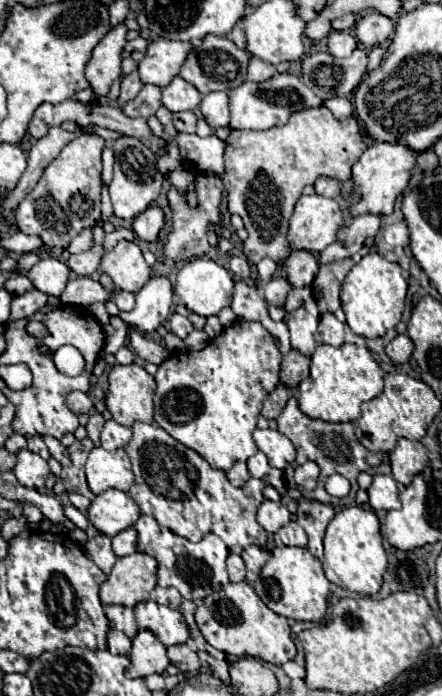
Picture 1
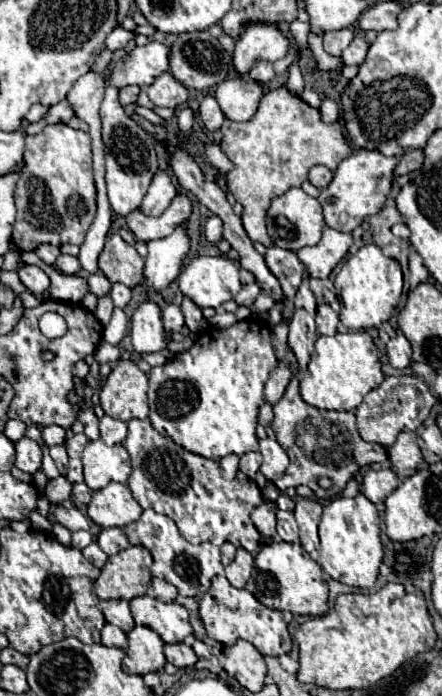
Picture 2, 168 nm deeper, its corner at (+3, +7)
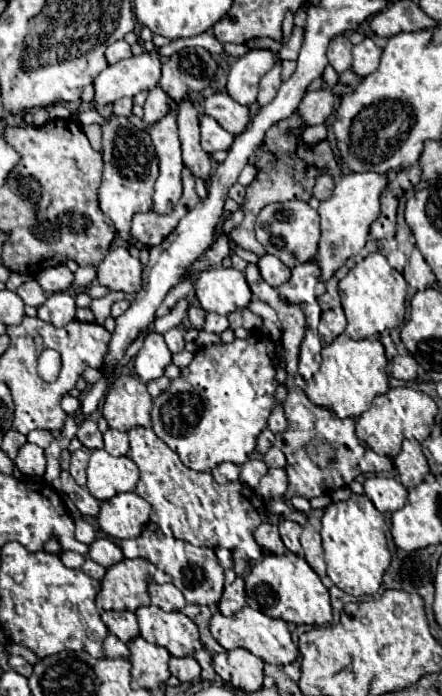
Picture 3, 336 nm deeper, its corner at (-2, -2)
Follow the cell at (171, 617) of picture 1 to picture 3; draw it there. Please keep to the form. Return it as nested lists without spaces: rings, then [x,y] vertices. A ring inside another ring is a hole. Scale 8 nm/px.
[[[148,605],[136,611],[140,635],[154,645],[170,651],[174,657],[186,657],[194,653],[198,643],[198,627],[180,611],[166,613],[160,607]]]

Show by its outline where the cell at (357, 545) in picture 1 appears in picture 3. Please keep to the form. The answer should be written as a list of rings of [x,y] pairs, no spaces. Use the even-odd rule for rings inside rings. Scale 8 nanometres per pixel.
[[[352,493],[348,501],[330,503],[322,515],[322,547],[326,553],[328,577],[342,591],[360,597],[374,595],[382,583],[382,575],[391,562],[385,535],[384,515],[370,503],[366,495]]]

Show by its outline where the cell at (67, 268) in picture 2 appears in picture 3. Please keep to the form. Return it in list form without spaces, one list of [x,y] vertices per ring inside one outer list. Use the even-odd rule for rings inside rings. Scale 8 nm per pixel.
[[[58,265],[40,271],[36,275],[36,281],[46,293],[58,293],[58,291],[66,291],[72,285],[74,273],[66,265]]]

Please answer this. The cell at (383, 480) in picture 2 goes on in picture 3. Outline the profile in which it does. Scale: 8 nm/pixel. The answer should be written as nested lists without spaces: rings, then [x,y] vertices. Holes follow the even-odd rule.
[[[368,477],[364,481],[364,491],[374,507],[382,513],[402,509],[408,495],[406,487],[396,477]]]

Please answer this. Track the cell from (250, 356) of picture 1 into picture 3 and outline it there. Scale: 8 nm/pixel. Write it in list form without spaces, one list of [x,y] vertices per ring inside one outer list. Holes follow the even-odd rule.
[[[252,333],[248,339],[234,339],[232,343],[216,343],[196,351],[192,363],[182,369],[180,377],[172,379],[170,389],[154,399],[152,429],[174,449],[182,463],[194,471],[212,471],[224,461],[244,465],[256,447],[256,437],[266,429],[266,421],[276,401],[277,354],[274,342],[262,333]]]

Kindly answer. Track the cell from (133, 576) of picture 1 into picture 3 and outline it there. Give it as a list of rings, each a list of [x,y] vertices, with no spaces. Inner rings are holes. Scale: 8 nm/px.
[[[122,559],[106,571],[96,605],[104,611],[136,611],[138,607],[150,605],[148,581],[150,561]]]

